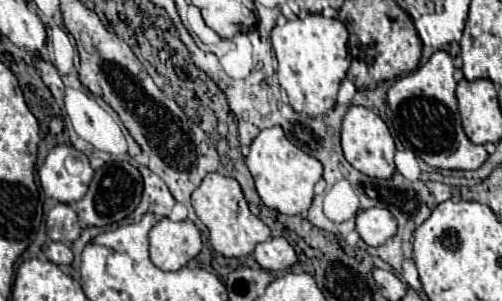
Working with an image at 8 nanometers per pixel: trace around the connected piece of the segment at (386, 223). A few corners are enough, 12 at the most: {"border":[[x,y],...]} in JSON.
{"border":[[373,207],[357,215],[357,231],[379,247],[397,233],[389,209]]}

